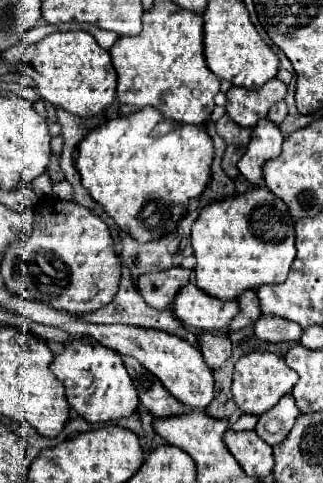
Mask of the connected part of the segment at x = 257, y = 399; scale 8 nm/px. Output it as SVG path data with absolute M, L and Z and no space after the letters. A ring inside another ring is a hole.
M259 351L249 353L249 355L241 357L235 365L233 399L243 413L259 417L265 411L269 411L283 395L289 395L291 389L295 387L295 383L297 383L297 373L291 367L287 367L283 357L277 357L273 353L259 353Z

